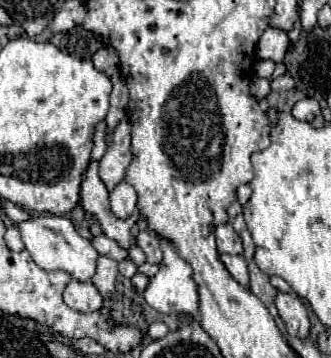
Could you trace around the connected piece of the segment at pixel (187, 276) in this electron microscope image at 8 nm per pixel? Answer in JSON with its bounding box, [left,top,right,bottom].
[145,241,199,315]

